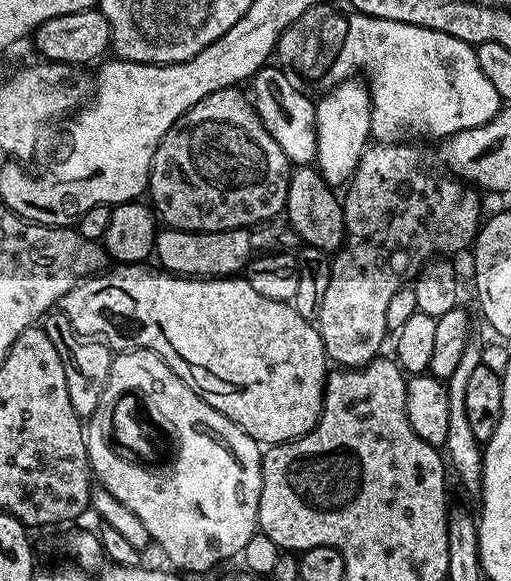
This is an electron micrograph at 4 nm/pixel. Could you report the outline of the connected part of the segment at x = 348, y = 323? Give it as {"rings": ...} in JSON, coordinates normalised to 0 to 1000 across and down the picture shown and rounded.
{"rings":[[[726,246],[710,258],[695,289],[695,299],[675,320],[669,334],[671,368],[679,411],[669,429],[654,437],[648,451],[644,496],[636,515],[628,515],[628,535],[620,547],[620,565],[642,616],[658,630],[703,635],[744,613],[750,578],[761,573],[753,556],[753,534],[761,515],[791,496],[795,480],[810,480],[830,454],[853,441],[851,422],[869,429],[869,437],[890,439],[896,429],[924,420],[930,403],[941,392],[937,373],[937,339],[920,317],[888,303],[849,305],[828,293],[820,263],[804,246]]]}

